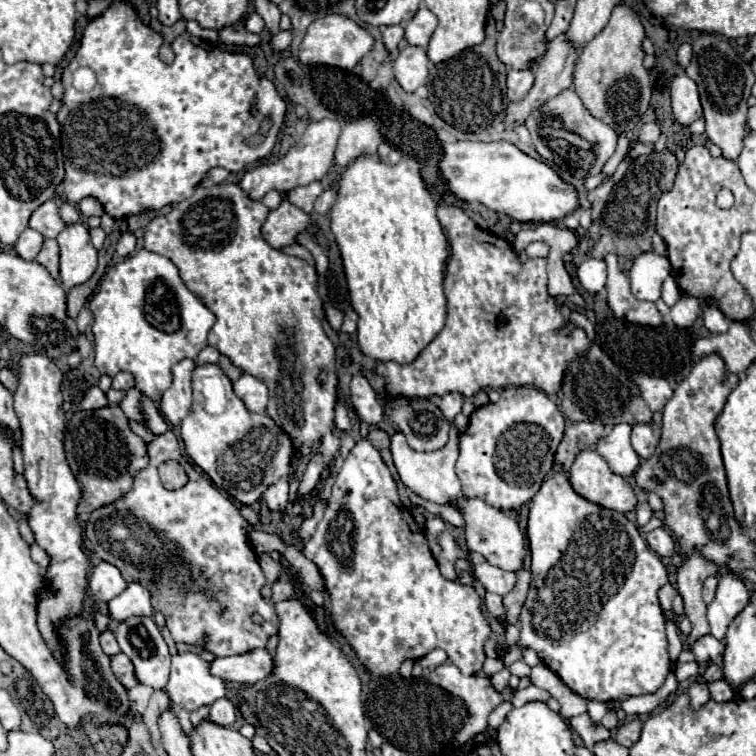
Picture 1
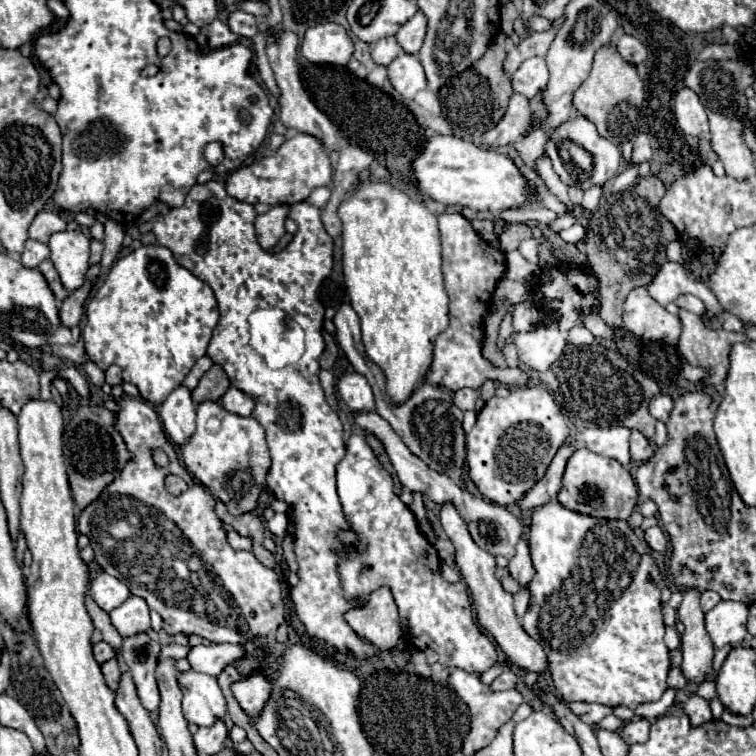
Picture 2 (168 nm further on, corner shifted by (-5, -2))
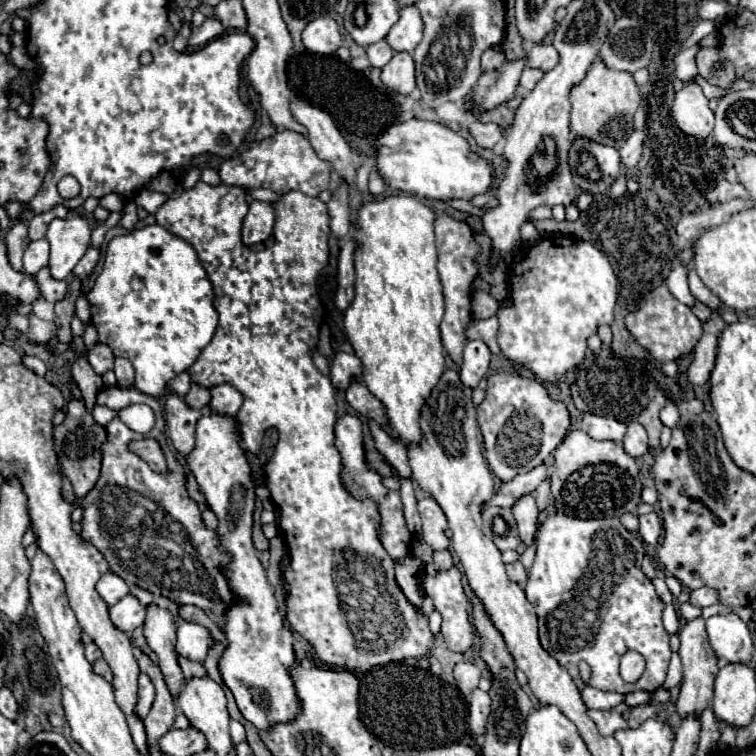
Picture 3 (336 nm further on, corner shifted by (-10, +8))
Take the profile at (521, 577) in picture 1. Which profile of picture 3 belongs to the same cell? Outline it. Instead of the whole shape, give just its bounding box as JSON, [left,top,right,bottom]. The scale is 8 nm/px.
[511,494,539,544]

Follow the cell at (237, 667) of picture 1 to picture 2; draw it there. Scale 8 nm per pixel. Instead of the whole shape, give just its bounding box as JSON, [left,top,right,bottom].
[188,644,248,676]

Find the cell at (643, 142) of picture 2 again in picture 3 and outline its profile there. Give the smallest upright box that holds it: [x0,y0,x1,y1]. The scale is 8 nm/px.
[619,130,643,168]

